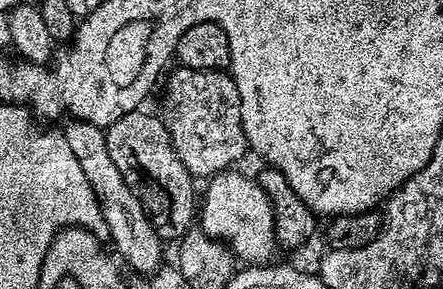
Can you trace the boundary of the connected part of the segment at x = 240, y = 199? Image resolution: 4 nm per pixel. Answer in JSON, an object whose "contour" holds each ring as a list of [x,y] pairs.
{"contour":[[[234,167],[223,169],[205,182],[206,195],[200,203],[200,227],[210,237],[225,241],[239,262],[261,265],[269,262],[276,250],[274,212],[268,195],[264,195],[257,180],[238,171]]]}

